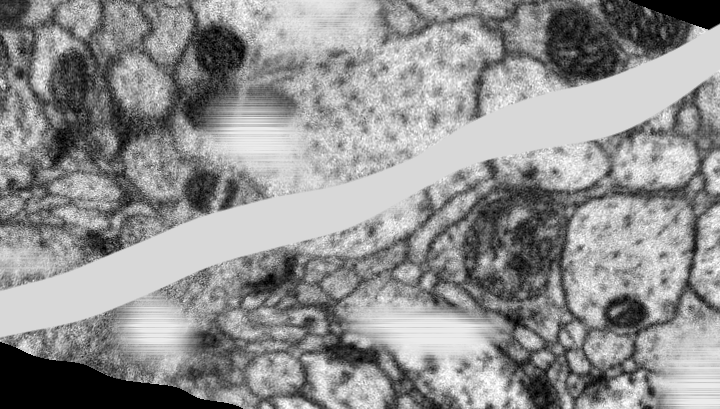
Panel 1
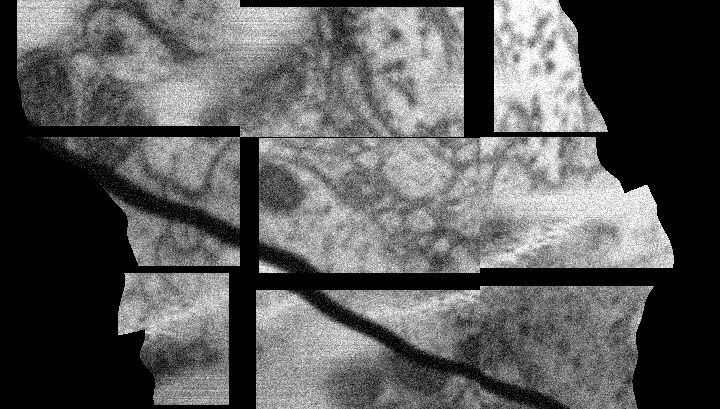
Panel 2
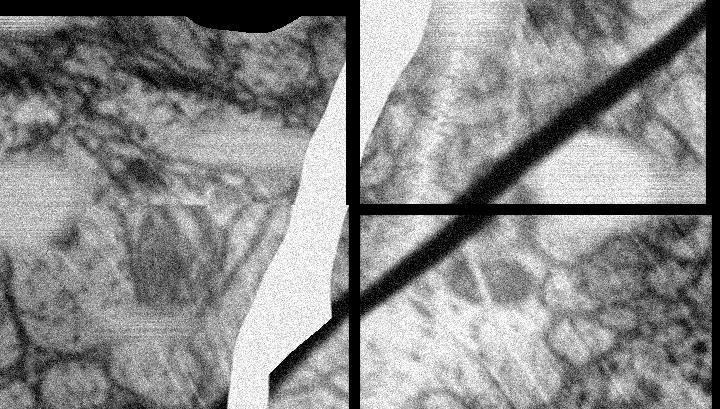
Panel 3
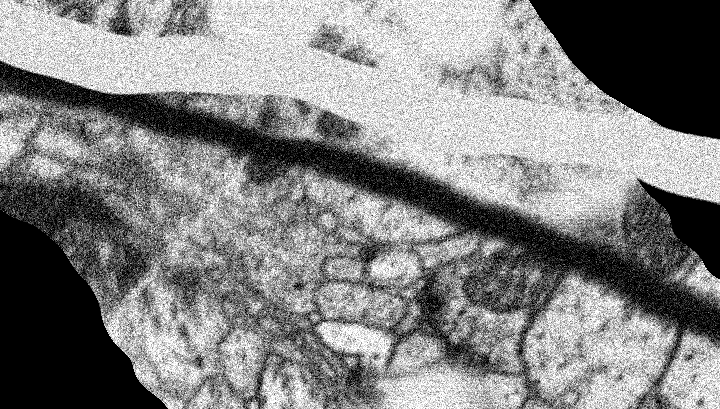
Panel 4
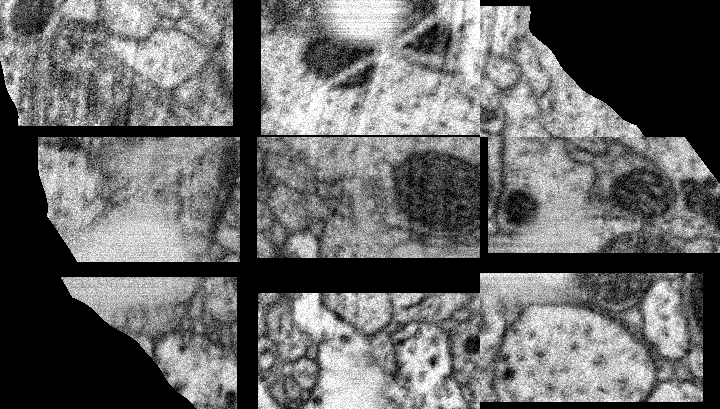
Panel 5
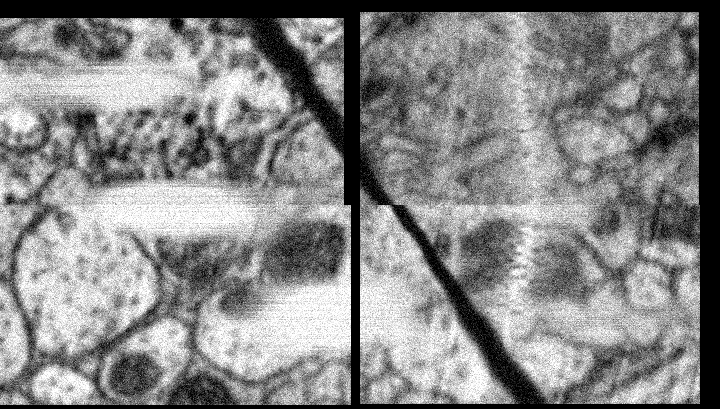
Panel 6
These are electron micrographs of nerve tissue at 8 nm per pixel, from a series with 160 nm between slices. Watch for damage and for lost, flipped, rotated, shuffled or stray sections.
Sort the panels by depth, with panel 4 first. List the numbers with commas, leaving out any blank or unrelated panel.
4, 3, 1, 2, 6, 5

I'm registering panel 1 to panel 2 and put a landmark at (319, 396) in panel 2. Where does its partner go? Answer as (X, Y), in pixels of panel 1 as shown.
(236, 5)

